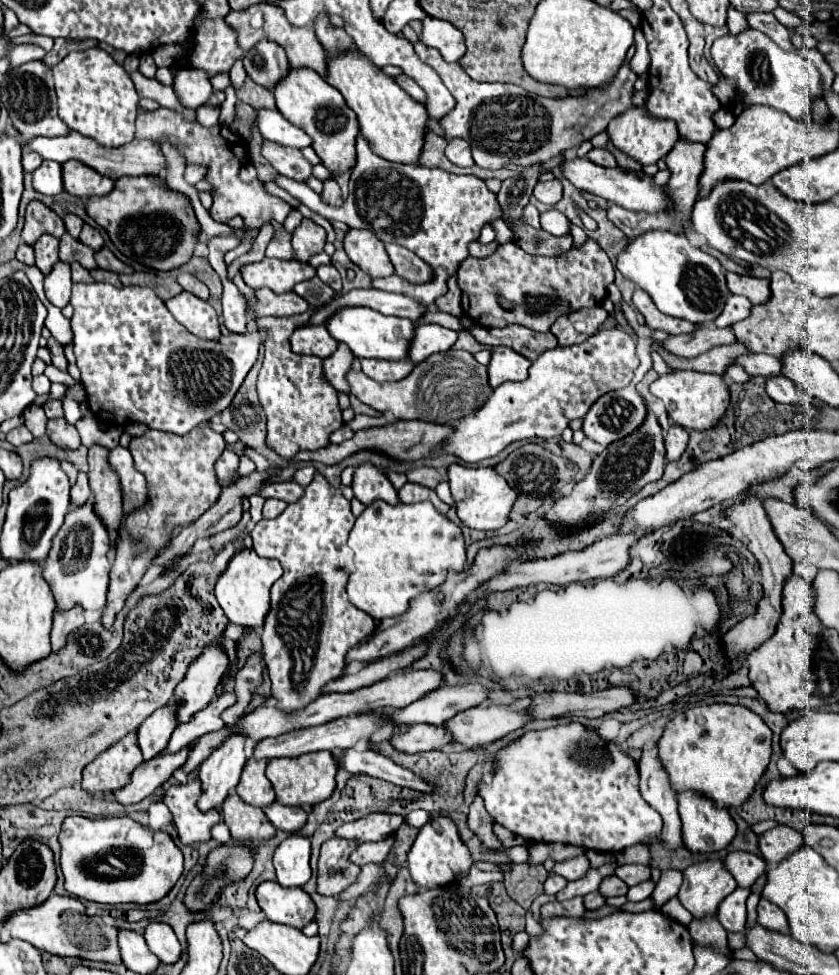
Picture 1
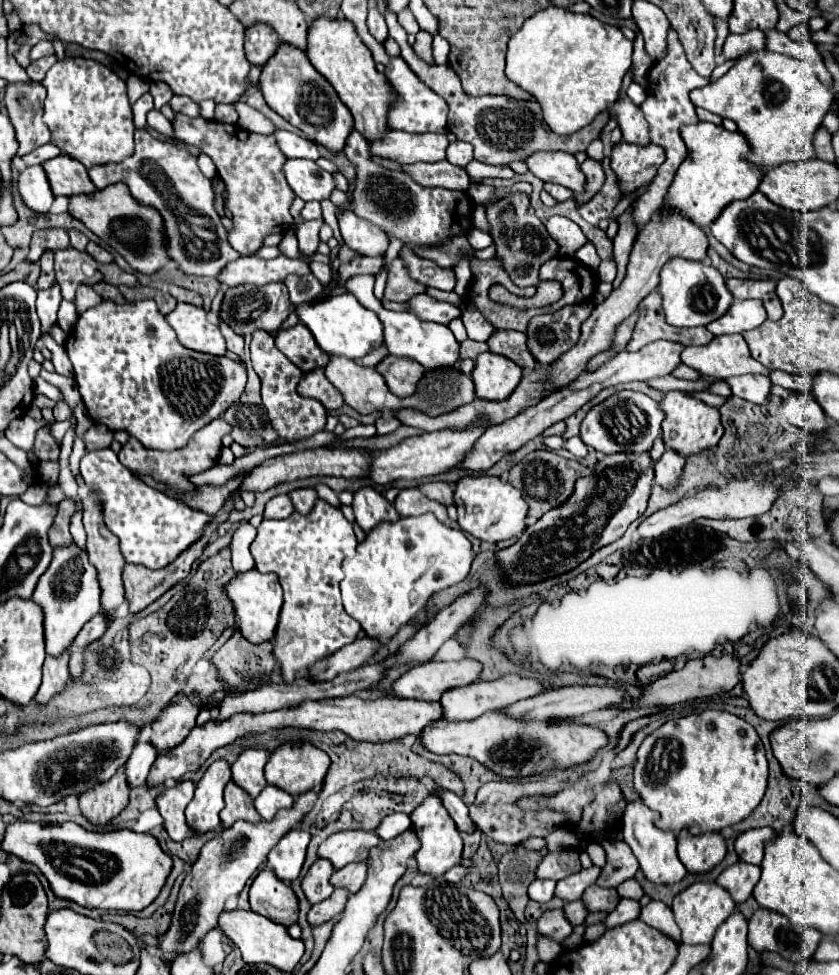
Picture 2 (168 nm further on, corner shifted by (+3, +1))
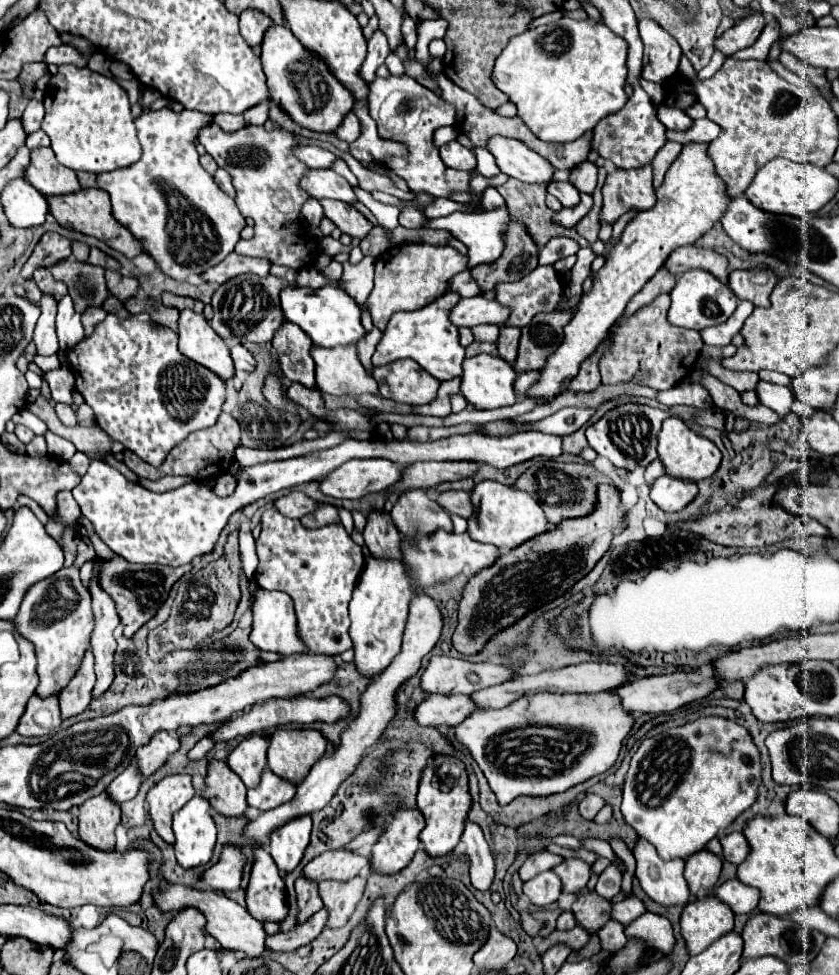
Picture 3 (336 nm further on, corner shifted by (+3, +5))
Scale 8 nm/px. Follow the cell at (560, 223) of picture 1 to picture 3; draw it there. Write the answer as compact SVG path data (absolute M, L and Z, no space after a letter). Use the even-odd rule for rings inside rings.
M553 238L541 252L539 252L539 264L553 264L565 256L577 254L579 246L571 238Z

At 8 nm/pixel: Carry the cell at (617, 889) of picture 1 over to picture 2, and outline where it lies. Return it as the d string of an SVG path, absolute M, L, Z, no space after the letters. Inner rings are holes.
M597 884L589 886L589 890L583 894L583 900L587 902L587 910L589 912L597 912L597 910L615 910L617 902L619 902L619 894L615 888L601 888Z

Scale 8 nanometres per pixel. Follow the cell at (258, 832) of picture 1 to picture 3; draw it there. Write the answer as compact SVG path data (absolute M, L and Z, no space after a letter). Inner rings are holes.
M223 760L209 762L201 796L207 798L211 808L223 816L243 816L249 808L245 794L247 788L241 778Z

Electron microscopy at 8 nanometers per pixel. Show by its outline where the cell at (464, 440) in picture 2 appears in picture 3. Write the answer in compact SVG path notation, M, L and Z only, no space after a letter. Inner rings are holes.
M367 458L367 460L349 460L345 464L341 464L339 468L335 468L333 472L329 472L327 476L323 476L319 480L319 490L325 496L331 498L347 498L347 500L357 500L363 498L371 492L381 492L389 486L393 486L397 480L401 478L401 470L385 458Z

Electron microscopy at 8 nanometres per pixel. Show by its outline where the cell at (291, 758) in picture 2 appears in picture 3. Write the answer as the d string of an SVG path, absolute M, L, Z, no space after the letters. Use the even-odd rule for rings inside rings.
M277 728L269 738L269 768L277 776L299 784L309 774L313 762L325 754L325 746L327 742L319 730Z

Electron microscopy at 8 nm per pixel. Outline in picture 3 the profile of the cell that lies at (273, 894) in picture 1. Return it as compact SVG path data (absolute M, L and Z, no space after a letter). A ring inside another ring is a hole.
M253 850L253 866L245 890L247 910L253 918L265 922L281 922L287 916L285 884L267 850Z

